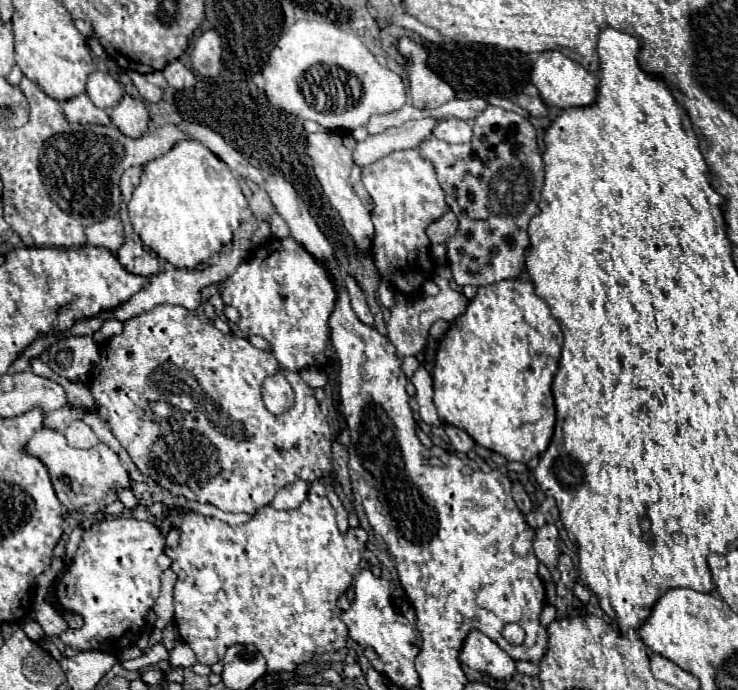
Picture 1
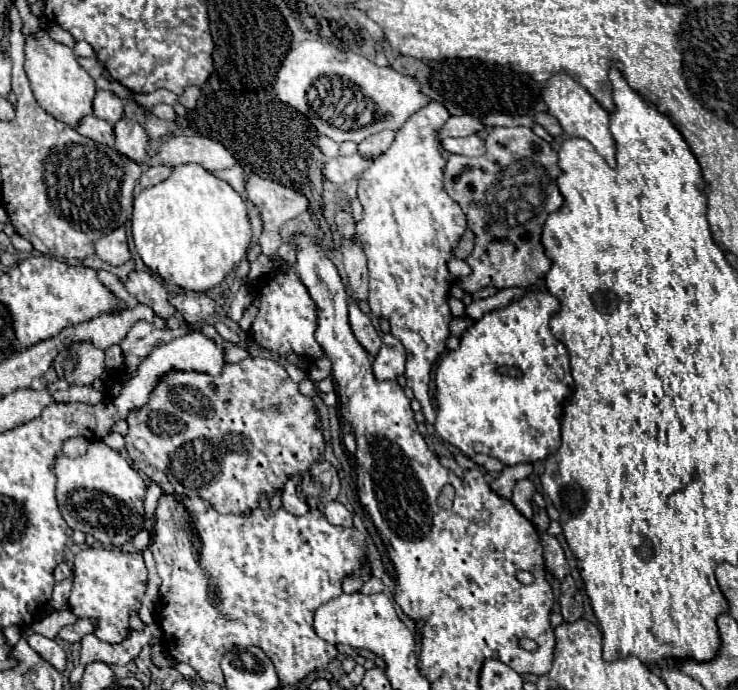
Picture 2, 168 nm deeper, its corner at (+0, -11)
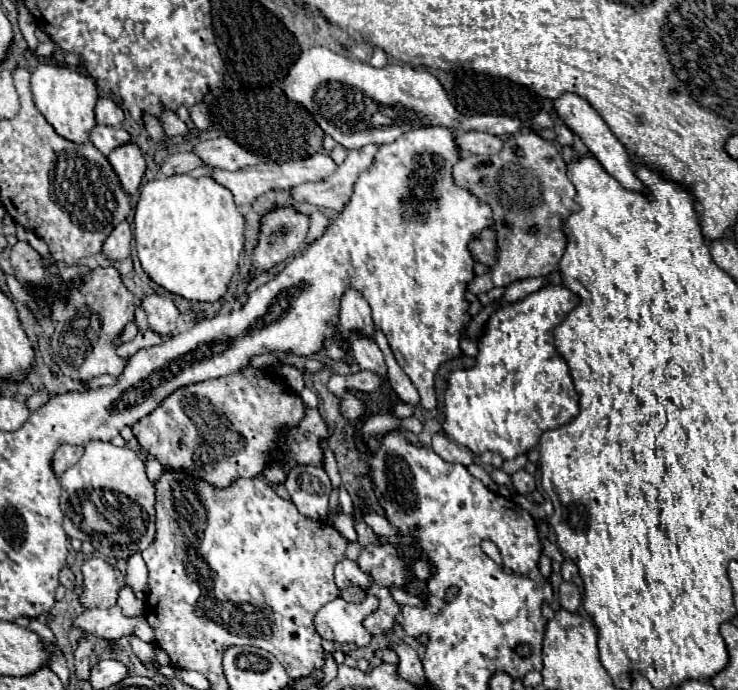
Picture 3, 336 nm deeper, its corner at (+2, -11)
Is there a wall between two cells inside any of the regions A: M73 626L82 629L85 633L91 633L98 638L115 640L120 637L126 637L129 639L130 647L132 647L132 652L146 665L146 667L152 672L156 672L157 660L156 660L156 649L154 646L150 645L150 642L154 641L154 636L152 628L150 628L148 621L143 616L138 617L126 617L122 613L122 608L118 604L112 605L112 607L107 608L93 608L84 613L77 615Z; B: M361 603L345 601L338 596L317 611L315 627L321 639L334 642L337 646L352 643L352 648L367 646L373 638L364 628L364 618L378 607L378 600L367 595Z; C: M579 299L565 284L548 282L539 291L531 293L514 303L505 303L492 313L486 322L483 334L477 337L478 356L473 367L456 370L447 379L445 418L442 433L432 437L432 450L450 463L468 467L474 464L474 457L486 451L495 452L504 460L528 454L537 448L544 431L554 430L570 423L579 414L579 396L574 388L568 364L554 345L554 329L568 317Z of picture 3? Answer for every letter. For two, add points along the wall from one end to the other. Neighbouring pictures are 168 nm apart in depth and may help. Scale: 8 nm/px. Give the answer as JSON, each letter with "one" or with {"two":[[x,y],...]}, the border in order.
{"A":{"two":[[126,637],[131,633],[135,633],[142,640],[149,642]]},"B":"one","C":{"two":[[442,433],[466,447],[474,456]]}}

